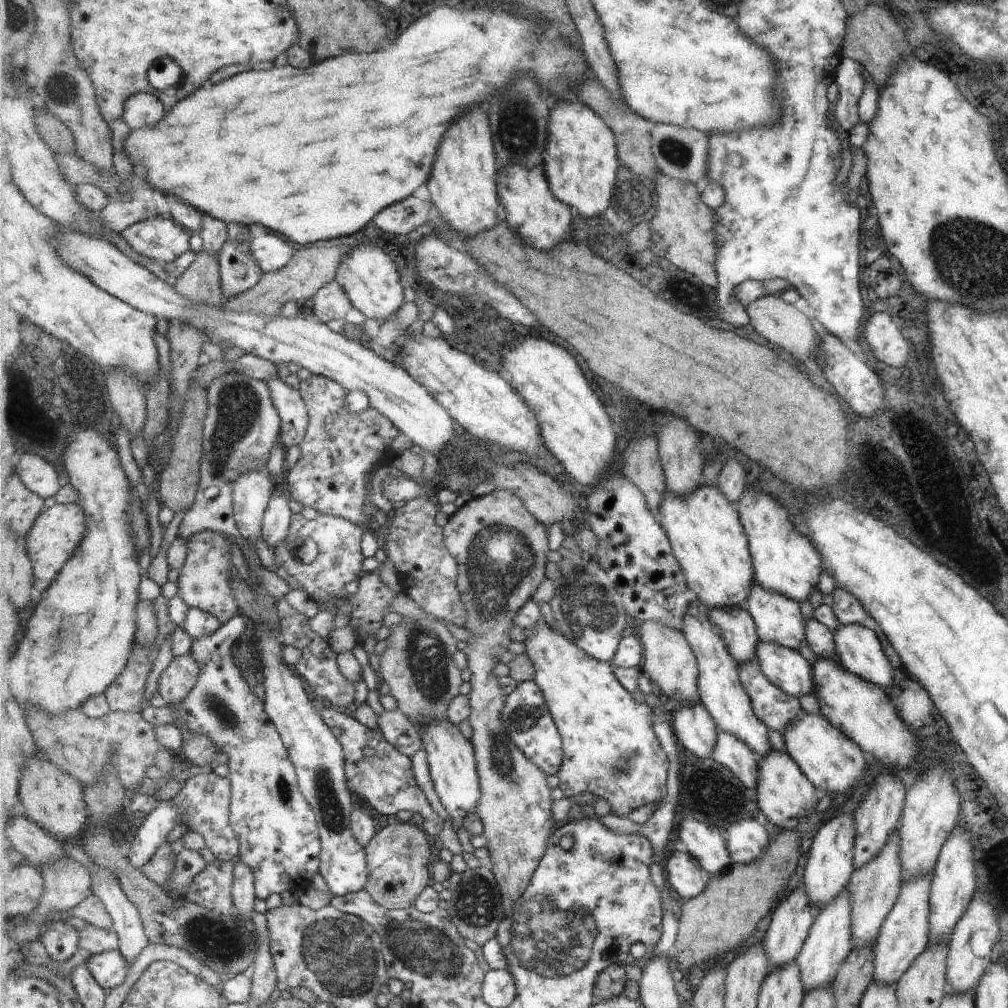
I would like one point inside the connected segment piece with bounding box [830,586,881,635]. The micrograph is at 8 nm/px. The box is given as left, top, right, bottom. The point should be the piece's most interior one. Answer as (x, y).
(847, 610)

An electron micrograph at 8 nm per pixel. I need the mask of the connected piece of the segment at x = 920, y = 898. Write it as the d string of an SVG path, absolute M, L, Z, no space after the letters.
M932 874L929 876L915 876L911 880L905 880L900 885L897 899L889 914L885 916L883 924L879 928L878 936L873 944L873 974L872 981L879 986L891 986L897 983L903 972L911 966L915 956L925 950L927 945L927 934L929 934L929 884Z

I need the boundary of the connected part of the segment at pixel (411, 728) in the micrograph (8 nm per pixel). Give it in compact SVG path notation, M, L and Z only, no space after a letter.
M398 708L394 711L383 711L378 720L383 737L403 755L412 757L415 752L424 749L420 728Z

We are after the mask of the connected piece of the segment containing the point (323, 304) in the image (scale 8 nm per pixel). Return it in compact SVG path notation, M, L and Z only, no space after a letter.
M335 280L329 282L311 301L313 315L322 323L349 320L354 324L362 324L366 317L355 309L343 286Z

